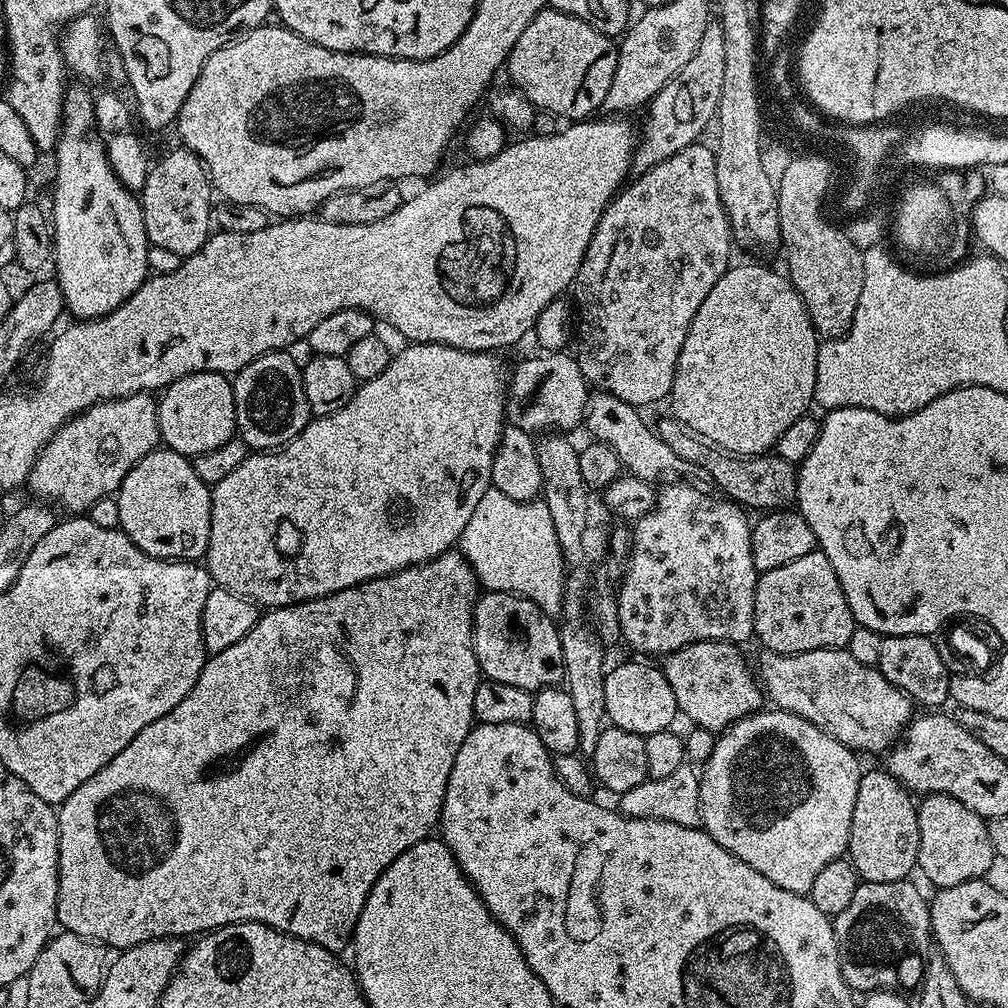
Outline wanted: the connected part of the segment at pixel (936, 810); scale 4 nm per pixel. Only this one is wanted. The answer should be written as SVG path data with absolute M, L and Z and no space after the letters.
M937 792L925 795L919 801L916 813L920 831L916 863L926 870L926 878L930 878L933 889L958 886L967 880L989 875L987 872L992 868L994 853L985 817L974 814L974 810L962 806L962 802Z

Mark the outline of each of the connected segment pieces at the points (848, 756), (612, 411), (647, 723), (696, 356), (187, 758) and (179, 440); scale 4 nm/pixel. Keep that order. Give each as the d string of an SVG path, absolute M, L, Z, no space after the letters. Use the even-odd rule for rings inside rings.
M768 711L753 712L751 716L742 718L717 735L714 752L710 754L710 758L702 766L700 772L700 823L704 831L710 834L710 838L714 838L714 842L718 842L718 846L730 850L742 862L746 862L751 868L758 870L758 874L762 874L762 878L770 878L770 882L774 882L774 886L778 886L782 890L808 894L811 893L814 878L818 878L822 866L841 859L847 853L850 818L854 814L854 798L858 798L862 767L860 768L859 762L856 761L859 760L857 753L842 746L842 742L830 738L830 734L818 730L818 726L806 722L806 718L796 716L793 712Z
M597 391L586 409L586 420L589 425L600 424L604 432L612 432L612 436L603 437L602 443L610 450L614 450L614 454L618 454L621 465L631 475L637 476L651 486L657 483L656 480L664 482L669 478L679 477L679 472L685 471L686 468L682 458L678 458L674 450L670 450L670 446L666 446L666 442L662 442L650 424L648 428L647 422L636 412L639 412L637 405L622 402L608 392Z
M628 660L625 664L620 664L617 668L609 667L604 673L604 685L606 686L606 710L604 711L607 723L613 728L621 728L622 730L630 730L630 734L638 734L639 736L649 736L650 734L658 734L659 732L669 731L673 727L676 716L678 720L678 709L676 699L674 698L674 690L670 690L670 682L666 682L663 671L659 667L656 668L655 663L644 662L648 664L639 664L636 660Z
M740 264L729 267L728 271L714 282L714 290L706 294L702 306L698 306L698 314L694 314L694 322L686 334L686 342L680 351L680 357L676 363L676 373L670 393L670 405L674 411L675 419L679 420L684 427L703 436L705 440L711 440L720 448L728 452L734 452L737 456L759 456L775 449L778 438L789 426L794 426L798 418L809 411L808 407L814 404L814 378L816 377L816 363L818 362L818 350L821 341L818 339L816 327L812 325L810 314L798 294L798 290L788 279L787 275L775 272L772 268L763 268L760 264Z
M449 550L442 553L441 556L435 556L433 560L427 560L425 564L416 565L415 568L403 568L390 576L383 576L377 580L367 580L353 588L338 590L334 594L323 596L317 600L307 600L304 604L291 604L285 608L265 611L257 619L250 634L246 634L246 638L234 642L234 646L226 646L226 650L211 653L205 659L202 670L198 674L198 682L194 682L190 694L186 694L186 698L182 698L182 702L178 702L178 706L174 710L170 710L168 716L158 718L158 722L150 722L150 726L146 726L146 730L138 733L134 742L130 742L130 746L126 746L126 750L122 750L122 754L118 754L110 763L102 766L102 770L98 770L98 774L94 774L94 778L82 782L82 786L78 786L78 790L74 790L74 794L70 794L70 798L66 798L63 804L59 805L58 870L60 873L58 874L58 902L56 903L56 919L59 927L65 932L87 936L89 940L99 940L109 949L123 950L153 938L189 938L188 936L192 935L195 937L197 934L220 928L223 924L241 924L242 921L249 920L276 928L287 936L296 936L299 940L309 940L311 944L317 944L331 952L343 953L343 948L345 951L351 945L352 936L356 933L356 923L362 914L362 906L366 906L366 898L370 894L374 882L388 869L390 862L394 862L406 850L410 850L410 846L429 839L431 832L428 831L431 828L433 831L440 823L440 811L446 794L446 782L450 778L450 770L454 770L454 758L458 754L462 742L466 742L466 734L474 726L474 690L478 690L482 679L480 663L476 657L474 642L472 641L472 621L478 599L476 588L478 589L476 572L469 564L467 556L459 550ZM304 712L320 712L316 716L316 724L308 724ZM324 712L336 712L332 716L332 725L328 725L328 716ZM351 712L360 713L357 714L356 720L344 720L344 716L350 715Z
M195 372L178 378L158 396L158 426L161 441L189 458L218 450L237 435L232 380L222 372Z

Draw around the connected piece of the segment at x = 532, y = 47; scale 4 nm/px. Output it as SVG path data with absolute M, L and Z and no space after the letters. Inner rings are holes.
M551 6L540 11L522 30L522 38L514 42L506 61L506 73L513 80L515 91L521 92L541 113L551 113L568 122L583 122L593 115L592 112L603 109L606 94L610 94L610 82L614 82L614 66L618 66L618 48L613 37L604 36L586 22L561 12L555 12Z

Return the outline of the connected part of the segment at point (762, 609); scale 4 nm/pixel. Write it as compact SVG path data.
M814 550L810 554L802 554L802 558L794 558L794 562L786 562L774 570L759 573L754 594L754 626L755 639L760 639L767 651L793 656L806 650L843 648L850 642L850 634L854 634L858 625L838 582L838 574L834 574L834 566L830 566L830 558L826 558L824 552Z

